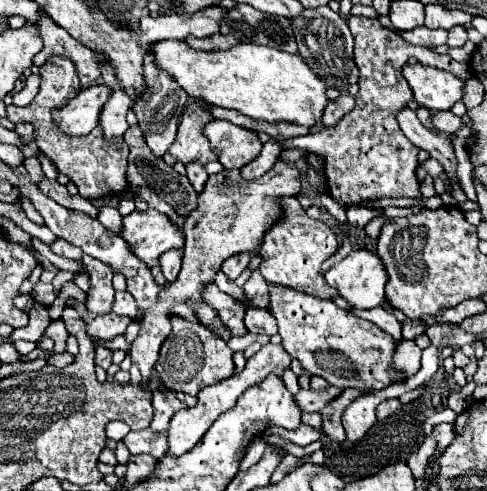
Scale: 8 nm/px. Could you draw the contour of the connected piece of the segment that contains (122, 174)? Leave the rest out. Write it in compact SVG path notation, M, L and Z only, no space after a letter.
M49 57L39 68L41 75L41 89L31 105L27 107L7 107L7 117L13 123L31 123L35 129L35 143L41 153L45 153L57 167L59 173L71 177L71 181L77 185L79 195L83 197L111 197L119 195L127 189L127 155L129 147L123 141L123 137L117 137L113 141L105 141L100 126L97 126L85 137L73 137L59 131L57 123L51 117L53 109L61 109L69 103L79 91L79 77L73 65L65 61L65 57Z

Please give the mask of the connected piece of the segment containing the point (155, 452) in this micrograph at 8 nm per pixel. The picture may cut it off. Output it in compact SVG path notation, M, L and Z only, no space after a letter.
M141 429L137 433L131 431L131 433L127 433L123 437L123 443L125 443L125 447L131 453L135 453L135 455L149 453L155 459L161 459L167 453L167 449L169 449L169 445L167 445L167 431L165 433L153 433L151 429Z

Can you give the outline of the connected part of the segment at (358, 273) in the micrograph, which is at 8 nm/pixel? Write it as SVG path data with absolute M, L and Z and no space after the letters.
M351 251L341 263L325 273L327 285L335 287L355 309L371 309L385 301L385 283L389 275L383 261L367 251Z

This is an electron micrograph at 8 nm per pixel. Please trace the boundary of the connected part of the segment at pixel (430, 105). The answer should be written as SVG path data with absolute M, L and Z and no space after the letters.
M415 63L403 67L403 77L417 103L429 111L449 111L463 97L465 83L449 71Z

